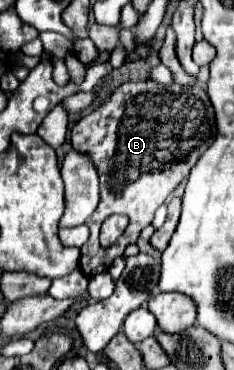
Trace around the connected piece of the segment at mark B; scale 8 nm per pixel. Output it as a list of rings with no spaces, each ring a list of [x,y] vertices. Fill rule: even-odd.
[[[153,80],[141,82],[141,92],[133,92],[131,82],[117,86],[101,108],[73,126],[73,148],[89,152],[101,182],[101,202],[85,222],[91,230],[89,240],[81,246],[81,270],[85,274],[107,270],[107,262],[121,256],[127,244],[137,242],[141,230],[153,222],[155,210],[189,176],[213,140],[215,116],[207,92],[201,86],[161,86]],[[113,214],[125,214],[129,226],[111,248],[103,250],[99,246],[101,222]]]

